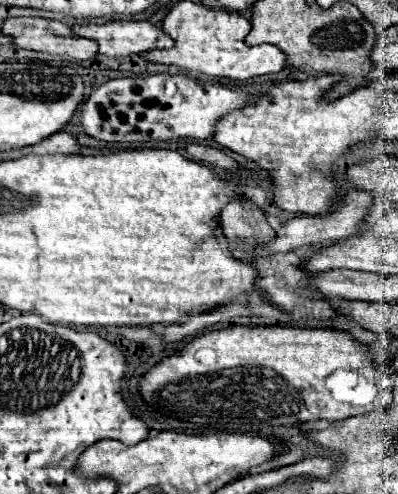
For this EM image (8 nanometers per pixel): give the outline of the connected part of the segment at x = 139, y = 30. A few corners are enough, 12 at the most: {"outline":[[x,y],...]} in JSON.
{"outline":[[152,22],[76,24],[76,36],[96,40],[102,56],[172,48]]}

